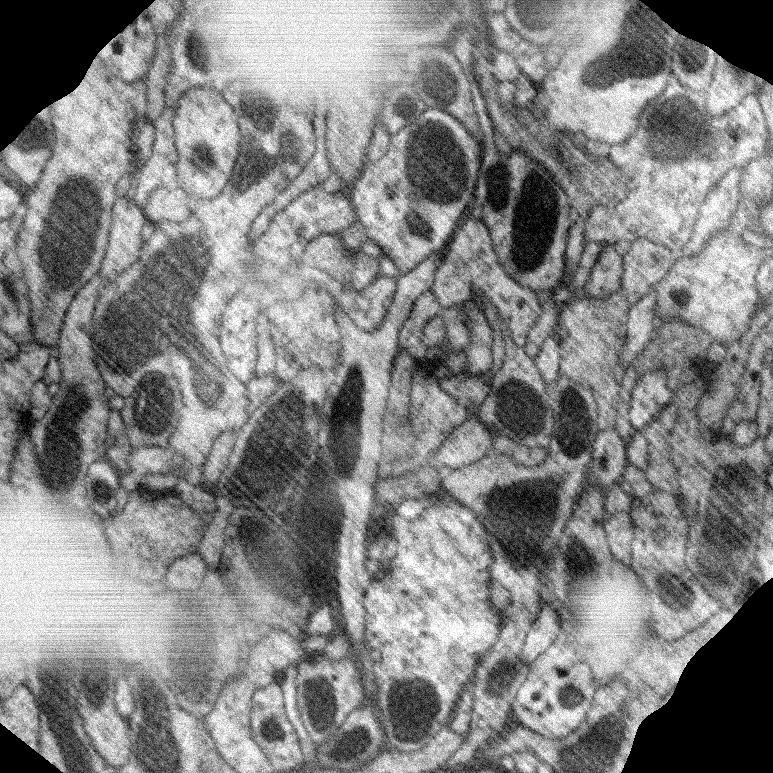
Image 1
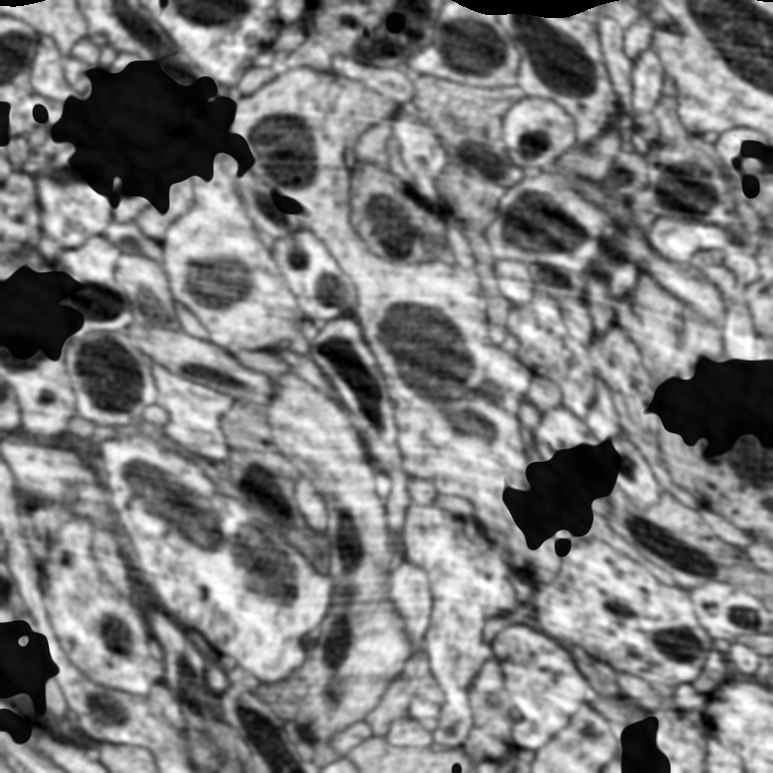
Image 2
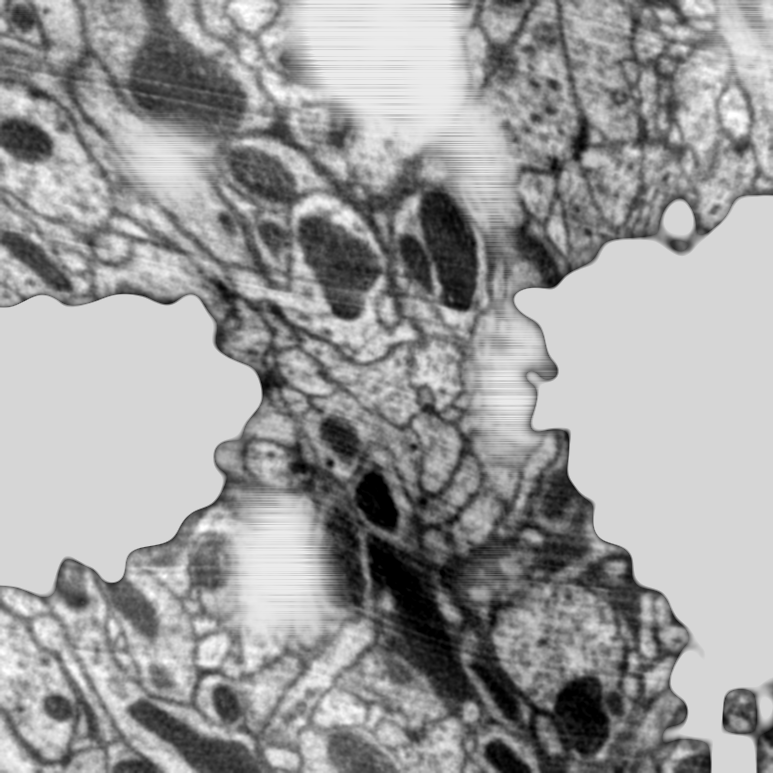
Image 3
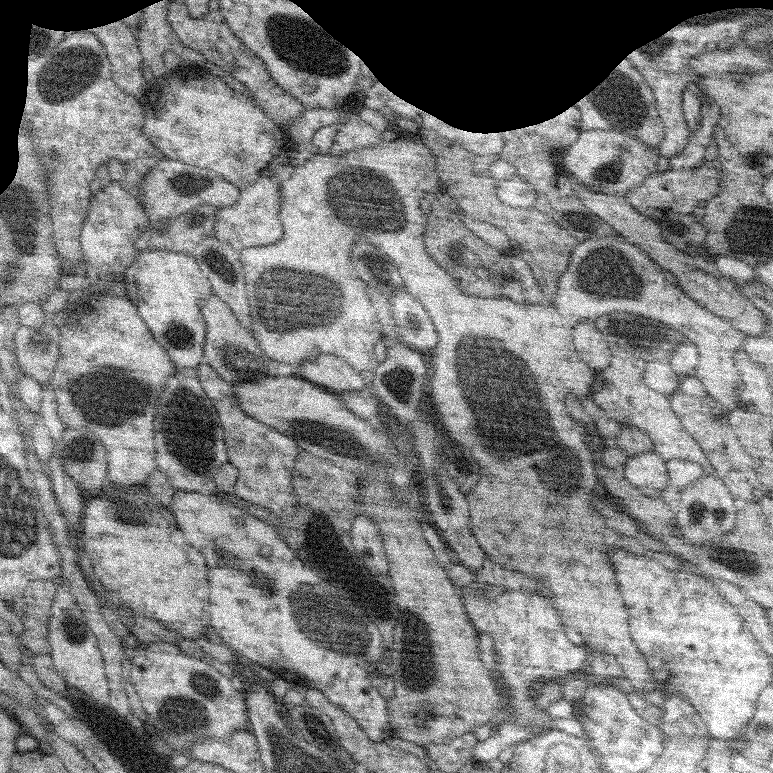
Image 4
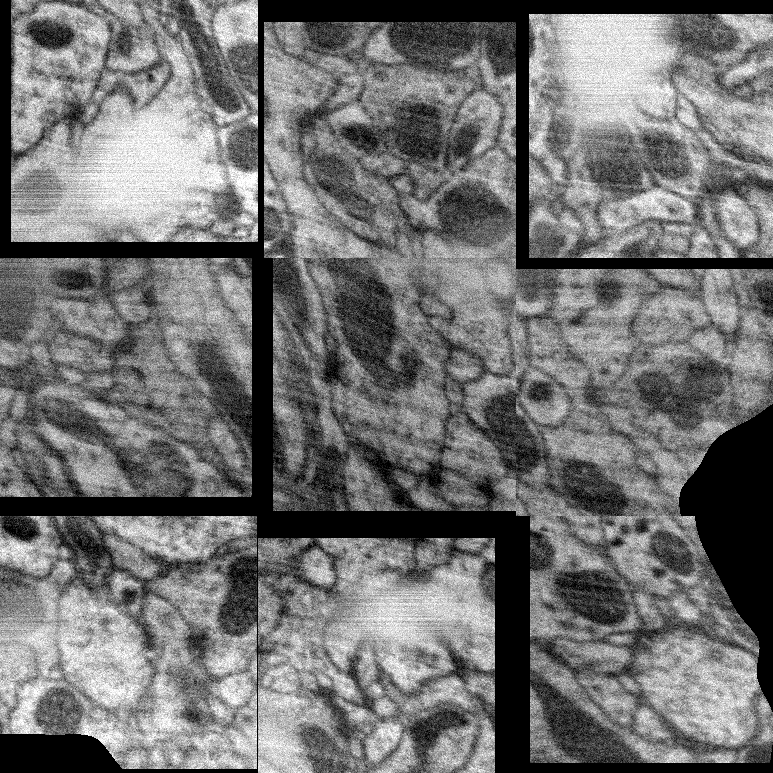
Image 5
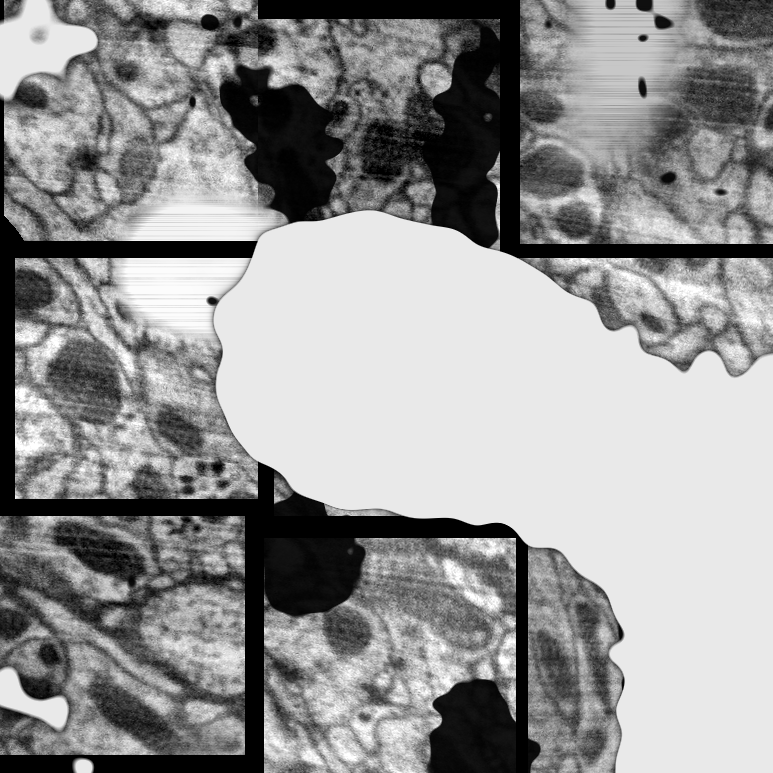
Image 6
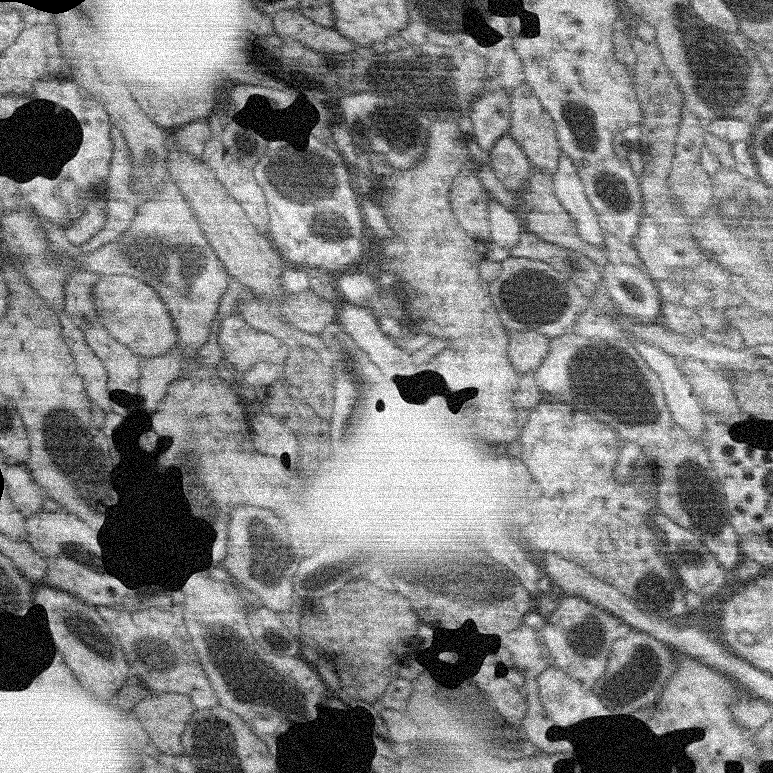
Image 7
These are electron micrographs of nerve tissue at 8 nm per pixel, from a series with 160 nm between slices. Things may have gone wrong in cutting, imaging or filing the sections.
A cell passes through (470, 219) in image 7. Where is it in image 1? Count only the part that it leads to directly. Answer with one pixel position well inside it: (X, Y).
(548, 322)

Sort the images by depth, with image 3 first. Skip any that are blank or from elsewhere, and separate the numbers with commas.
3, 1, 7, 6, 5, 2, 4

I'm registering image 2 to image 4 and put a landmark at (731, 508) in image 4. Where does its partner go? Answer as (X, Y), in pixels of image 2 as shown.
(659, 504)

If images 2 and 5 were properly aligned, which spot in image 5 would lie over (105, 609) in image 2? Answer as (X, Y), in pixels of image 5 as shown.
(29, 521)

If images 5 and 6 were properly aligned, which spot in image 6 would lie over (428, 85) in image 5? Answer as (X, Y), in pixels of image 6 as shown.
(744, 53)

